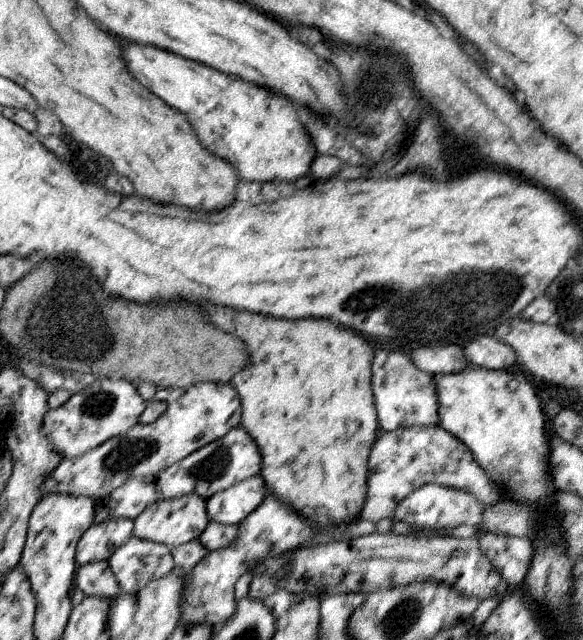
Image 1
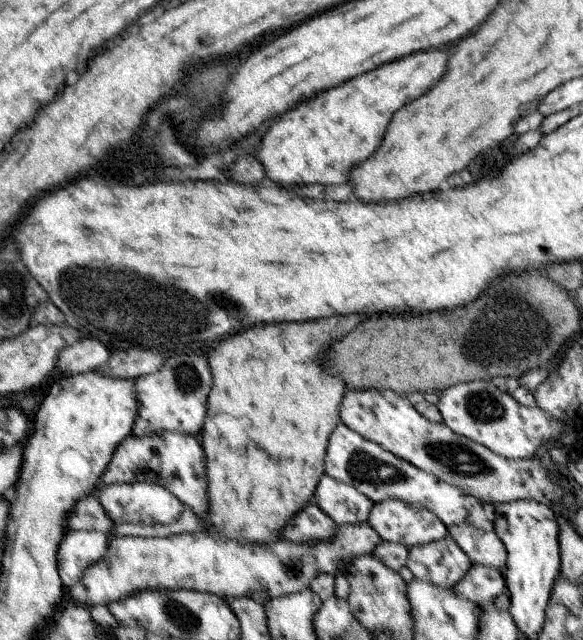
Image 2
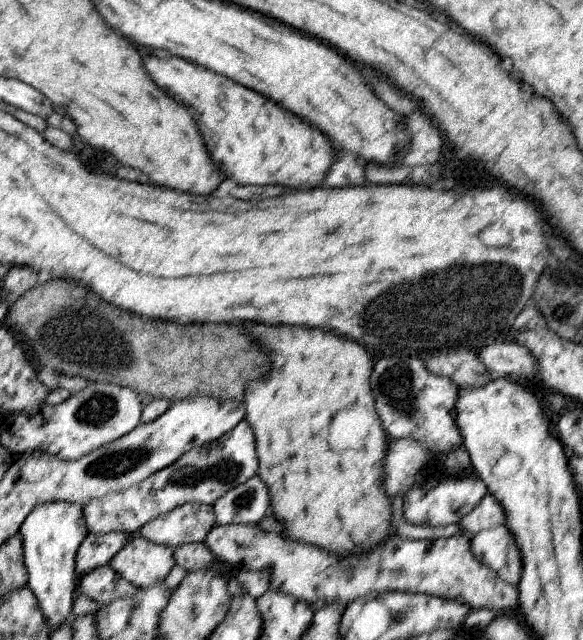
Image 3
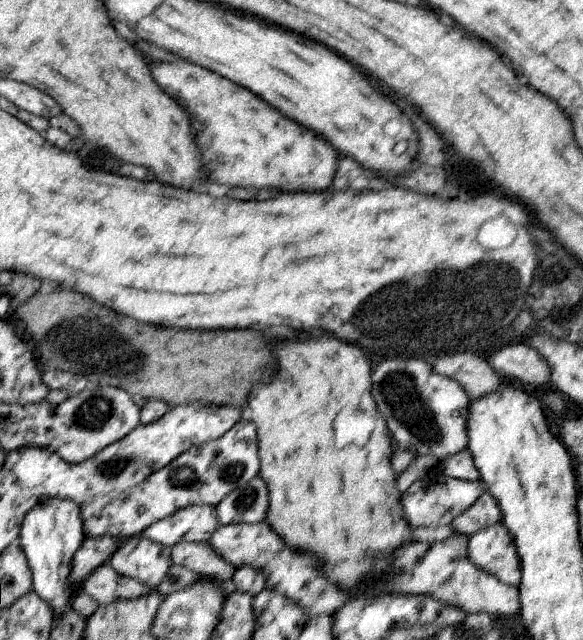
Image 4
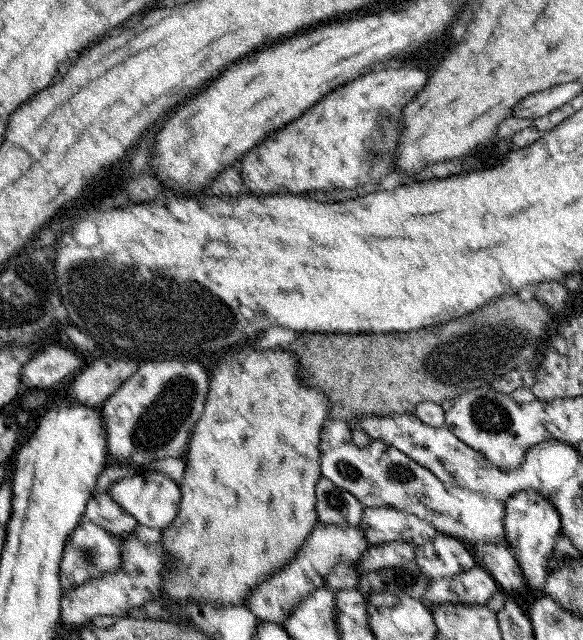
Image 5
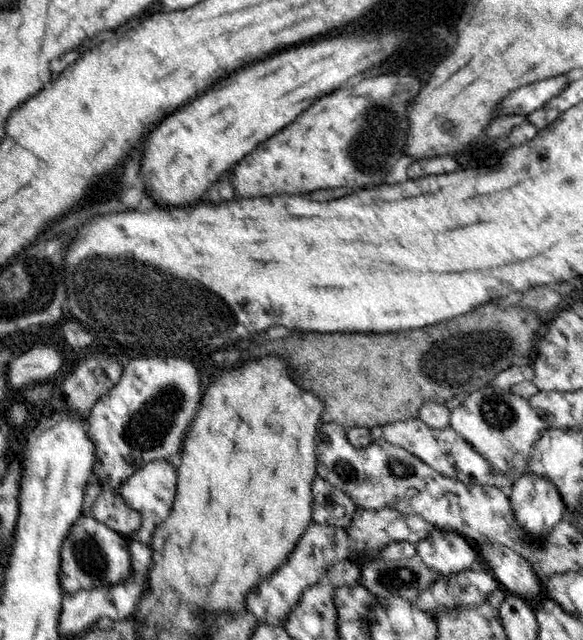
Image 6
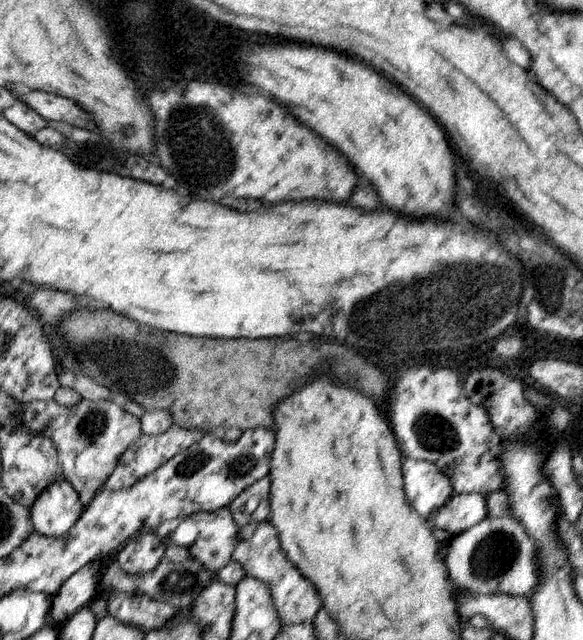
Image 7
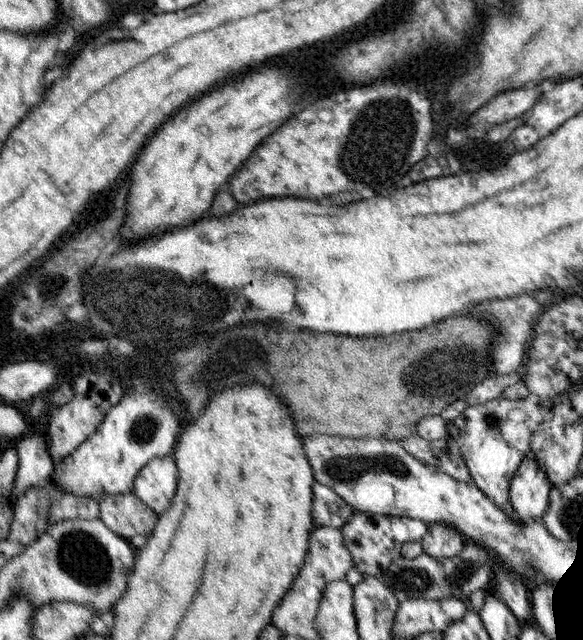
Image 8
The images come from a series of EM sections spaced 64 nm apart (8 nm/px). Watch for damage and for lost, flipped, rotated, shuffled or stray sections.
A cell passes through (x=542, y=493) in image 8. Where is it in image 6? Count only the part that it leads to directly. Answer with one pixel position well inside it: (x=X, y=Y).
(x=536, y=509)

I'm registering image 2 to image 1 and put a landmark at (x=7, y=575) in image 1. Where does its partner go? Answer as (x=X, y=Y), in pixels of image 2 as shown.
(x=575, y=575)

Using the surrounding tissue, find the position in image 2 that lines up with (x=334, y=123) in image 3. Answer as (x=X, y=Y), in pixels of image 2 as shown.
(x=248, y=123)

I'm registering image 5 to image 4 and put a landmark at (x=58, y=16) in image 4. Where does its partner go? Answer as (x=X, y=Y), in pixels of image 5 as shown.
(x=524, y=16)

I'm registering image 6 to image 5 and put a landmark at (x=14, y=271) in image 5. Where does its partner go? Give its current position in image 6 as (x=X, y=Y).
(x=17, y=265)

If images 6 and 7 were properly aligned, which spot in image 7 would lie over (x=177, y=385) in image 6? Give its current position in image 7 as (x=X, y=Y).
(x=405, y=391)

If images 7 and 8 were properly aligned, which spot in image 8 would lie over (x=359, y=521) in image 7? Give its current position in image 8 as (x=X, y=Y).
(x=223, y=530)

